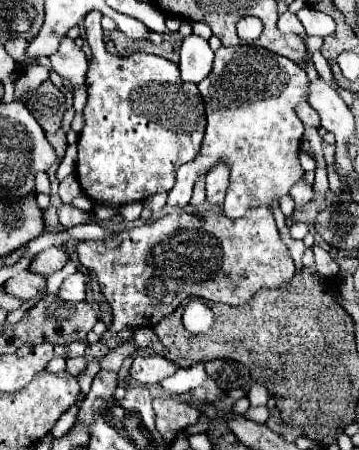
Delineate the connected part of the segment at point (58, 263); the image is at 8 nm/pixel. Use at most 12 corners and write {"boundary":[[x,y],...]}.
{"boundary":[[52,248],[34,256],[30,270],[40,276],[64,268],[68,254]]}

